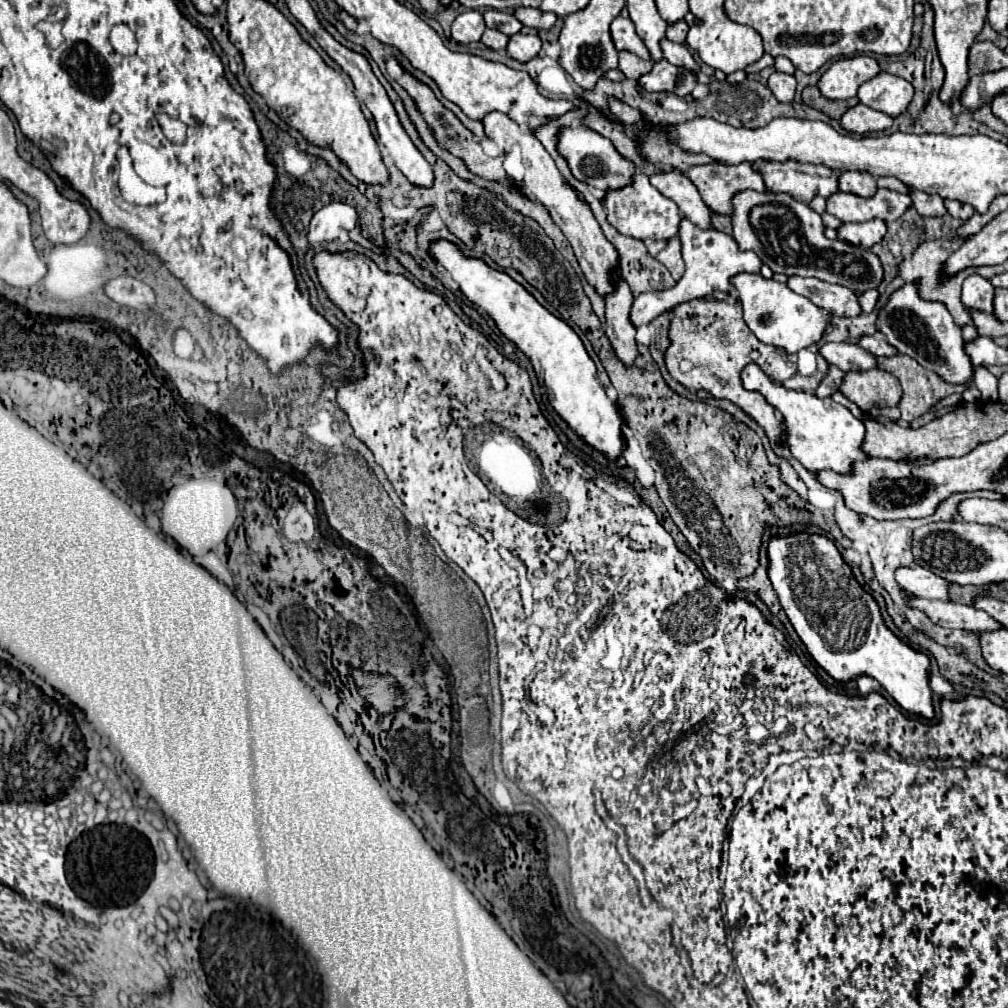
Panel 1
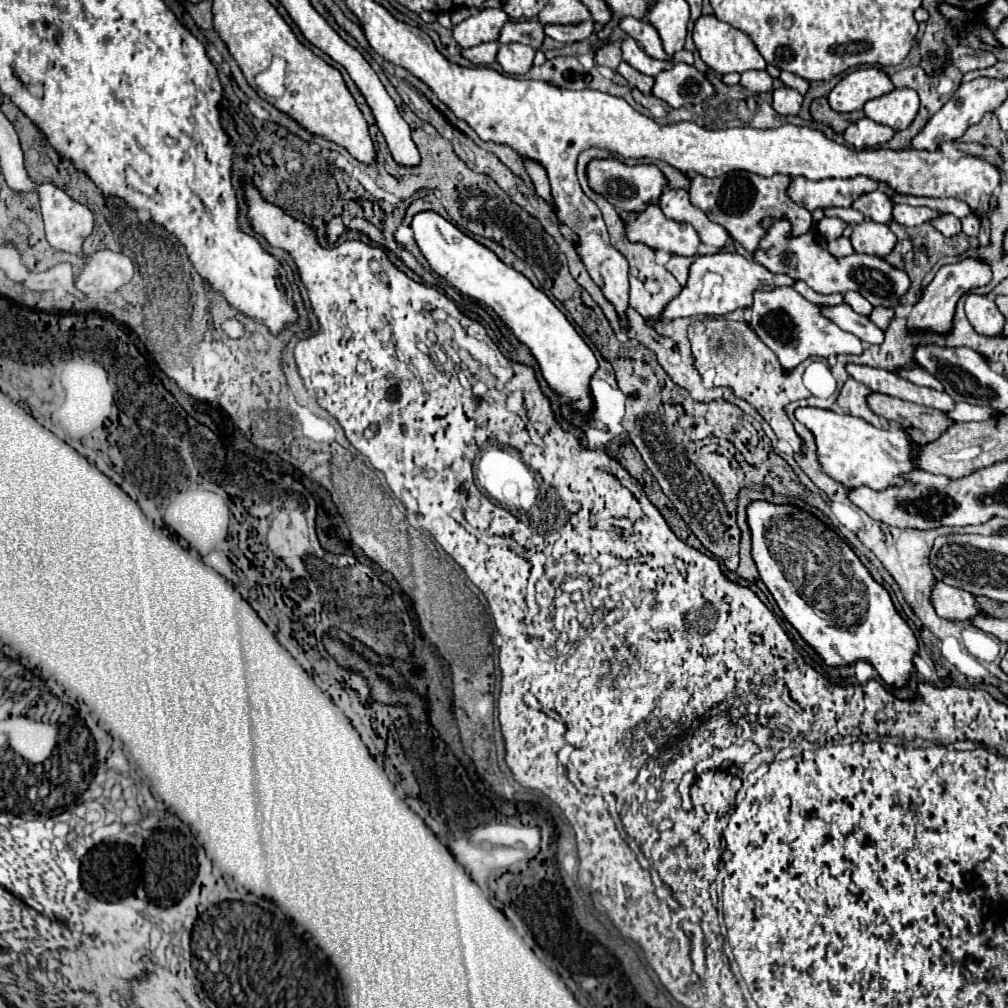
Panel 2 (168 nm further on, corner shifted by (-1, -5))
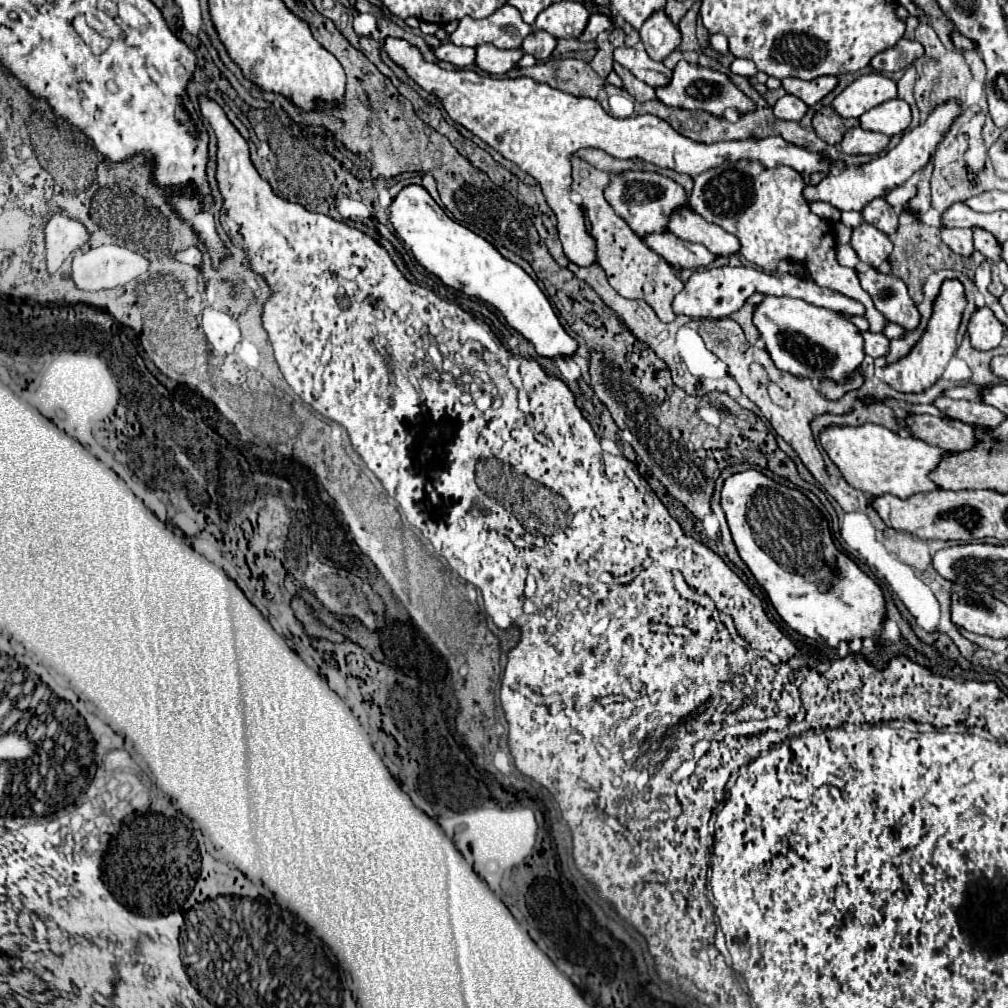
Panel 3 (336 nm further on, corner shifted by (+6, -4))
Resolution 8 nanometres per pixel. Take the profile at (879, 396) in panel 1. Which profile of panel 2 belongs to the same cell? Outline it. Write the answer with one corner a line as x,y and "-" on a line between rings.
881,393
869,395
867,403
879,417
885,417
887,421
897,421
917,445
933,443
943,431
947,431
947,427
955,423
943,411

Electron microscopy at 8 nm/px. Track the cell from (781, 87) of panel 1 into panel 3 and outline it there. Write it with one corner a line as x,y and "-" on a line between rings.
786,94
786,96
776,100
772,110
774,110
774,116
780,118
780,120
796,120
798,122
806,114
808,106
804,102
800,102
800,98

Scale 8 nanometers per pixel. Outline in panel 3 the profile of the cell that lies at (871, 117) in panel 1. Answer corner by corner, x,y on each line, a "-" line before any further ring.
856,126
844,134
840,148
846,154
878,154
886,148
888,140
890,138
882,132
872,132

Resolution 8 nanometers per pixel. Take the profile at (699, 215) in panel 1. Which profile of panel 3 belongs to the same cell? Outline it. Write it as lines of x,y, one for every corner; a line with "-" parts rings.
682,206
670,214
668,230
674,232
678,238
704,244
716,256
736,254
740,250
740,242
736,236
720,230
720,226
716,224
706,222
688,206

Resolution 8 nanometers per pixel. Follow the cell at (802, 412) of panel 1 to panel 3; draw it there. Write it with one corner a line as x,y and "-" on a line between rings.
832,424
820,432
820,442
828,458
838,466
844,480
852,488
864,492
866,496
894,494
898,498
908,498
920,490
928,492
936,488
936,484
928,478
928,472
936,468
944,450
928,446
918,438
900,436
876,424
862,426

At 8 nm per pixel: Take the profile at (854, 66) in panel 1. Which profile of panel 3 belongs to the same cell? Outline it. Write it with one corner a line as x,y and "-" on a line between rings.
868,72
850,82
834,100
832,108
842,118
860,118
866,110
896,98
894,80
878,72

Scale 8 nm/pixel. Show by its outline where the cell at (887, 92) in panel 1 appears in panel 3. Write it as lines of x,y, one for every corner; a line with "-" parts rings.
894,98
864,112
860,116
860,126
864,130
874,130
886,136
894,136
894,134
902,134
910,126
910,120
912,114
908,102

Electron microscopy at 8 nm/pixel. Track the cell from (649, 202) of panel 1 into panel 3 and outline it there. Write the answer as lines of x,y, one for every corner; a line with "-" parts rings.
672,232
648,234
644,236
644,242
674,268
698,268
698,266
706,266
716,258
708,252
706,246
682,240

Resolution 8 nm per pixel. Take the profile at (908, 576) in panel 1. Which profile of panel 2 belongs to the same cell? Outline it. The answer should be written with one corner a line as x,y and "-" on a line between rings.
943,581
935,583
933,605
937,609
937,615
949,621
971,621
977,615
985,615
977,607
975,595
957,587
949,587

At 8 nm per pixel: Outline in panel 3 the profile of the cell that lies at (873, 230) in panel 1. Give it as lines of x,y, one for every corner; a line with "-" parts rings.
862,222
852,230
850,246
856,250
858,258
866,264
880,266
892,252
892,242
884,232
880,232
876,226

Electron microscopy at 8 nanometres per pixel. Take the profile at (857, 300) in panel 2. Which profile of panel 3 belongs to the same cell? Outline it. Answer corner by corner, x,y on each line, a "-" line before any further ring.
724,162
724,166
718,166
716,170
708,170
694,178
694,190
688,198
688,204
694,212
698,212
704,220
718,224
722,230
734,234
740,240
740,254
750,260
752,264
760,266
762,270
776,270
776,264
780,258
788,256
792,262
806,264
806,270
810,272
810,278
818,286
826,286
830,290
836,290
864,306
864,318
870,324
872,332
882,332
886,318
874,308
872,298
862,290
860,280
856,278
854,268
844,268
836,262
836,244
834,244
834,230
832,226
822,220
820,216
812,214
808,208
808,202
802,198
804,178
796,174
796,170
788,170
786,166
780,166
780,170
764,170
758,162

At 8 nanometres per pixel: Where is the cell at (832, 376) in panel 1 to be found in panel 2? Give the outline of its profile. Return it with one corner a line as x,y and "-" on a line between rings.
849,379
837,399
839,407
845,407
851,411
851,415
865,419
867,423
871,423
871,409
867,407
867,395
871,395
871,389
855,379

